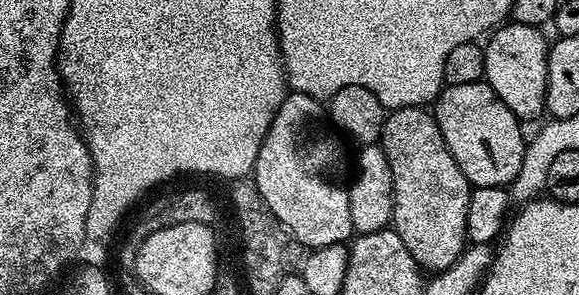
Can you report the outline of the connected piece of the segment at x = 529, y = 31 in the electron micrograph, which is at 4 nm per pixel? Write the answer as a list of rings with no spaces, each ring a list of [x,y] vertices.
[[[513,21],[499,26],[489,36],[490,44],[485,44],[486,73],[484,82],[489,85],[512,109],[512,113],[519,121],[534,119],[538,114],[546,111],[546,78],[548,77],[548,57],[550,49],[548,39],[537,27],[520,25]]]

